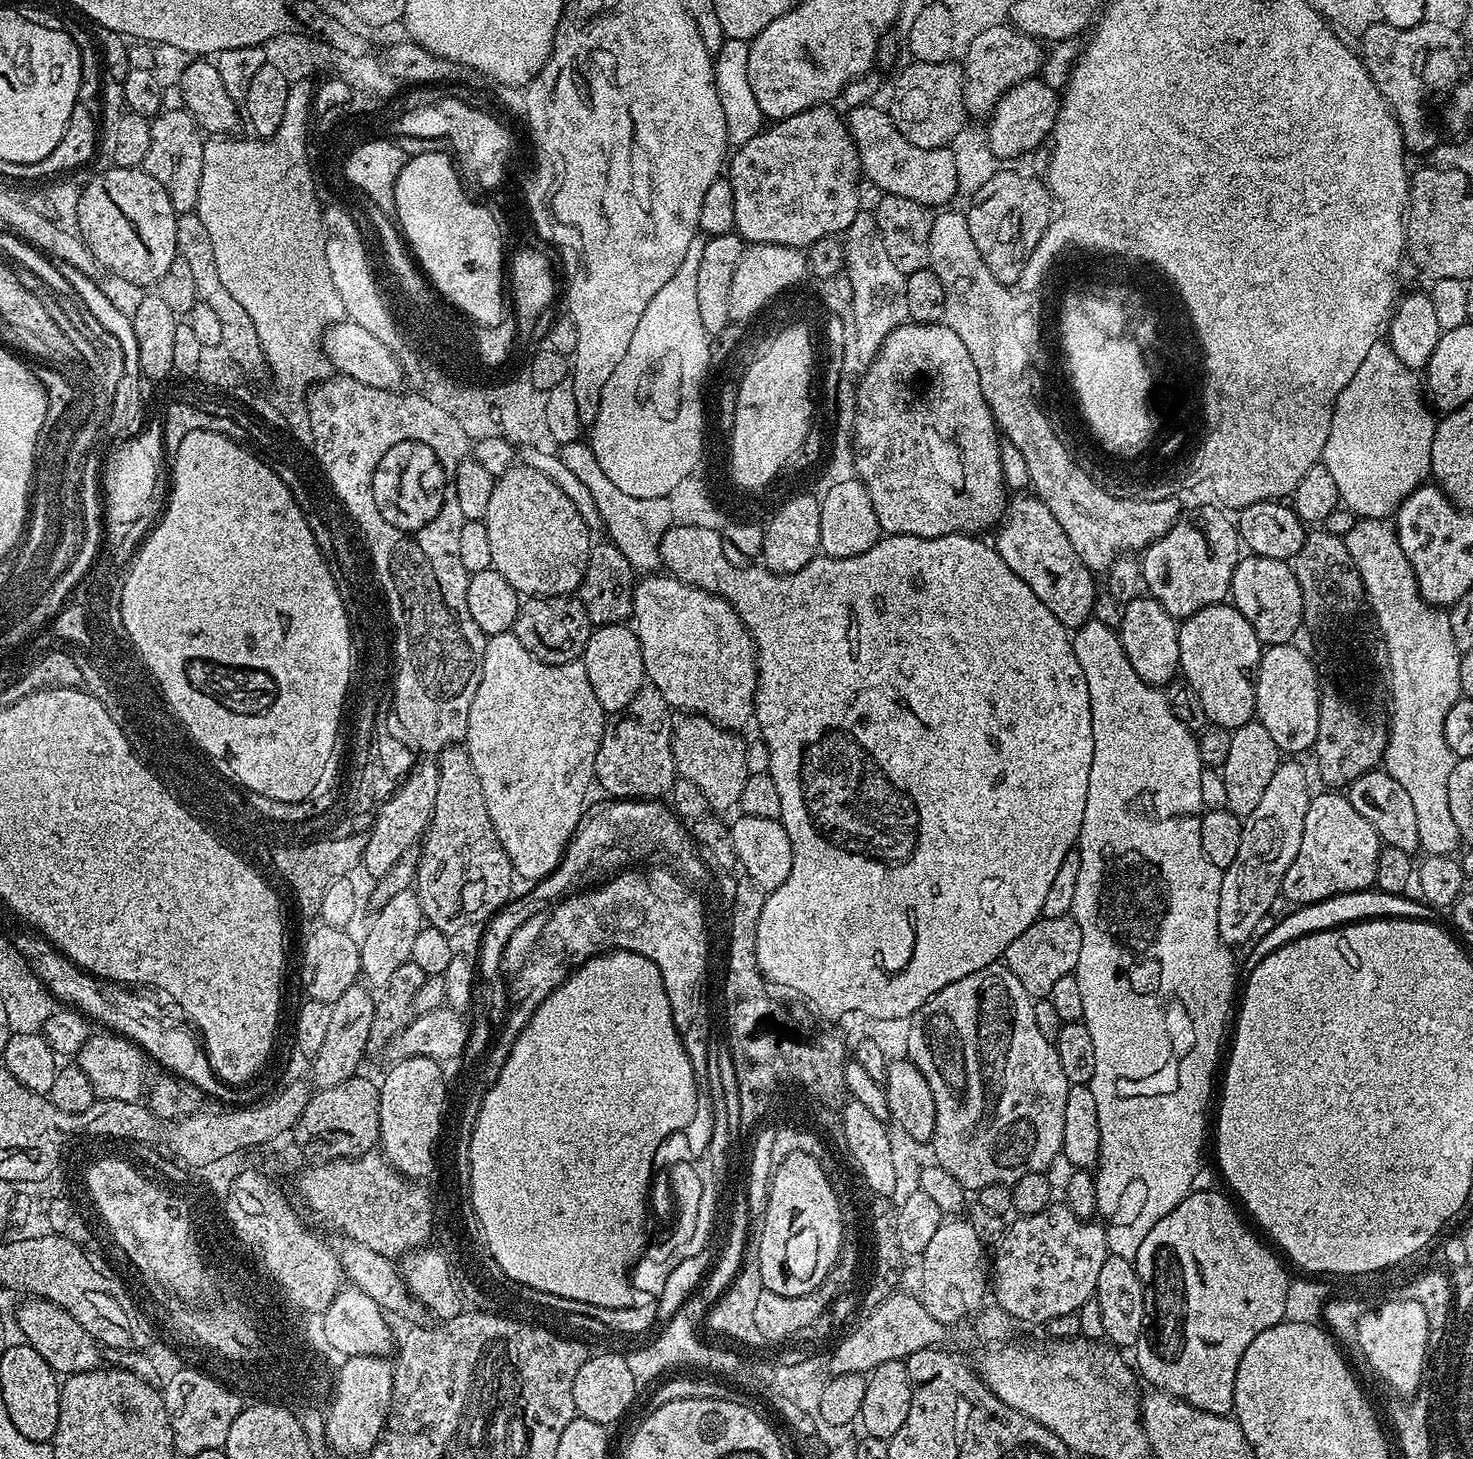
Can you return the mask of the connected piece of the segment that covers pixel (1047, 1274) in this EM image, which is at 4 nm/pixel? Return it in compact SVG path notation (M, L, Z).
M1063 1202L1015 1219L1005 1227L994 1248L996 1261L990 1264L995 1303L1021 1325L1043 1326L1052 1318L1079 1312L1082 1302L1095 1297L1102 1262L1110 1254L1103 1223L1078 1218Z

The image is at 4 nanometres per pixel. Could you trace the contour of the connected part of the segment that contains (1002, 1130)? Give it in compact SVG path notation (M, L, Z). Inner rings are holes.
M1003 962L986 966L982 970L974 970L974 974L966 974L966 978L958 978L958 982L950 982L938 994L934 994L907 1021L908 1052L907 1059L912 1061L918 1070L922 1070L922 1078L930 1082L930 1094L934 1094L934 1134L930 1141L930 1152L935 1163L945 1168L965 1190L979 1190L991 1184L1006 1184L1011 1186L1015 1180L1022 1178L1022 1174L1035 1172L1047 1173L1048 1167L1055 1162L1056 1156L1062 1152L1062 1121L1066 1119L1066 1094L1070 1087L1066 1074L1062 1074L1062 1065L1058 1063L1055 1043L1042 1038L1042 1030L1038 1030L1038 1022L1034 1022L1034 1000L1022 990L1022 982L1010 974L1010 970Z

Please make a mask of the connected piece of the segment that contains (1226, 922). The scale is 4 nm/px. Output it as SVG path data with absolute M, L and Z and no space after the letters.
M1285 759L1274 770L1262 802L1258 802L1254 814L1243 817L1237 857L1223 869L1222 890L1218 894L1218 934L1229 946L1247 945L1257 935L1256 927L1267 918L1272 903L1281 899L1280 887L1290 862L1298 858L1302 826L1306 826L1306 810L1314 792L1308 789L1308 774L1296 760L1299 759Z

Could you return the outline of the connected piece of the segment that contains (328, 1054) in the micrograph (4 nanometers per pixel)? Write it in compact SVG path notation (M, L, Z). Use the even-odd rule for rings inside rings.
M361 985L350 987L336 1003L331 1004L329 1027L325 1041L318 1054L312 1058L313 1085L317 1089L336 1086L347 1078L357 1075L359 1064L366 1048L370 1046L370 1030L373 1028L375 997L362 989Z

